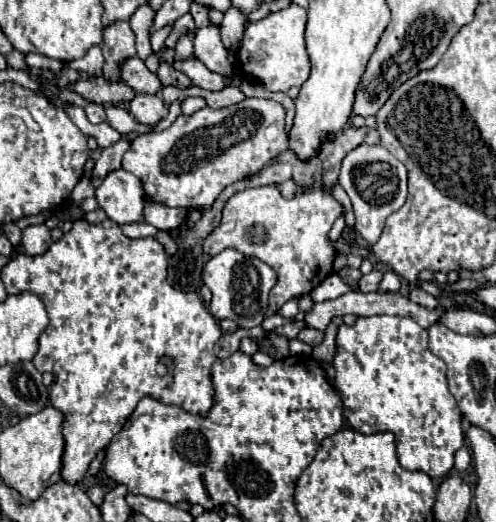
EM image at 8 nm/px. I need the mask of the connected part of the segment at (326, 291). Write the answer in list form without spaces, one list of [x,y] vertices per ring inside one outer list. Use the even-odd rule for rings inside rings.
[[[332,273],[328,279],[324,279],[312,293],[310,293],[310,297],[312,297],[312,301],[322,302],[326,300],[336,299],[336,297],[340,297],[340,295],[344,295],[344,293],[348,293],[348,291],[354,291],[350,285],[346,285],[336,273]]]

